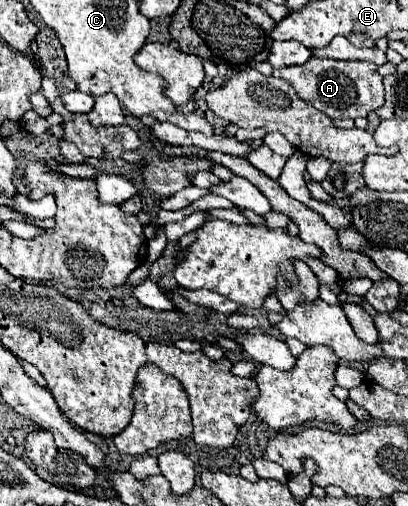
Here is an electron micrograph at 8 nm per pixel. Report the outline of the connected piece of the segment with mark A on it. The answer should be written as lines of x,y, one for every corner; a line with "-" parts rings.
310,58
306,64
300,66
286,66
280,70
274,70
272,76
284,78
294,84
298,96
302,96
306,102
310,102
316,110
328,114
332,120
336,118
358,118
366,116
370,110
376,110
384,102
384,86
382,76
376,72
376,64
362,62
362,60
320,60

